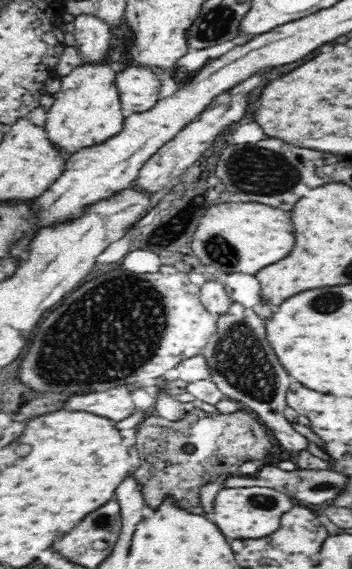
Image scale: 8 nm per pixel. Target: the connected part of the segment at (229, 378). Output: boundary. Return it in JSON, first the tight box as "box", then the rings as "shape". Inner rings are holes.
{"box":[202,301,307,454],"shape":[[[233,301],[227,312],[217,317],[219,321],[215,337],[206,343],[202,352],[211,372],[210,379],[225,398],[239,401],[251,409],[253,415],[267,429],[271,429],[281,452],[297,454],[307,449],[307,438],[295,432],[283,414],[287,407],[287,391],[292,384],[291,374],[281,364],[267,339],[266,320],[261,319],[251,307],[245,307],[237,301]]]}

